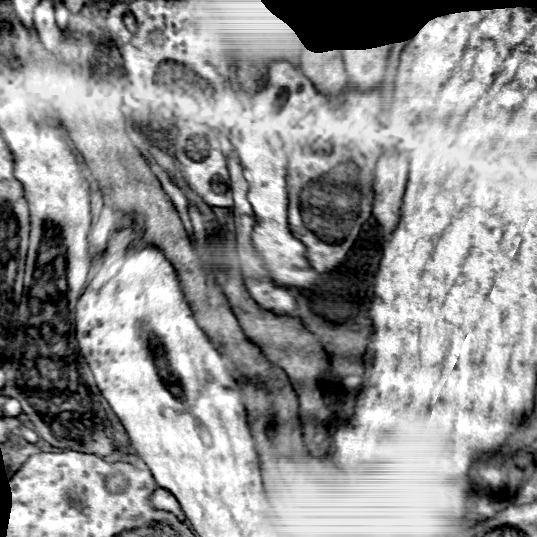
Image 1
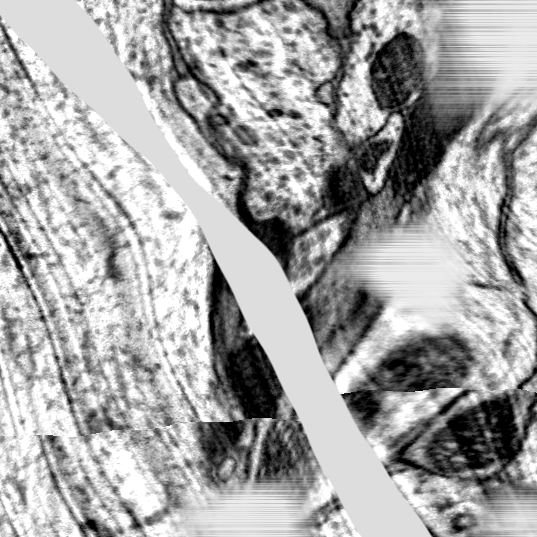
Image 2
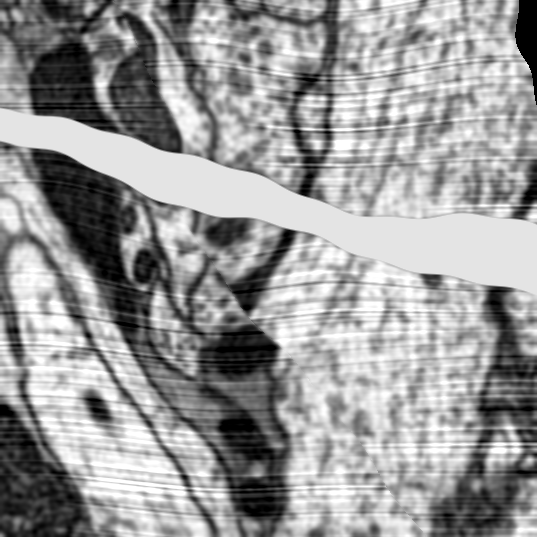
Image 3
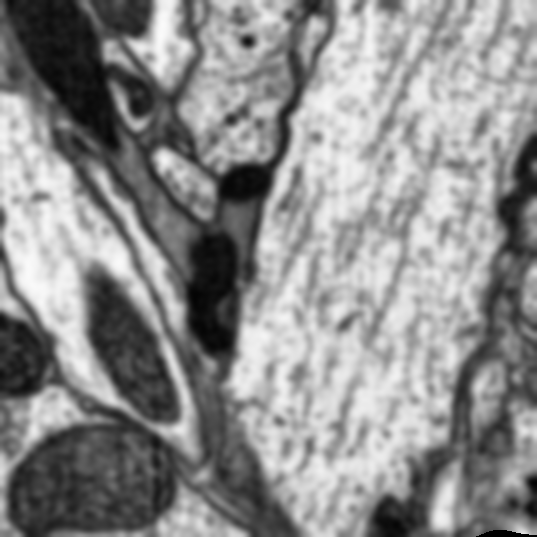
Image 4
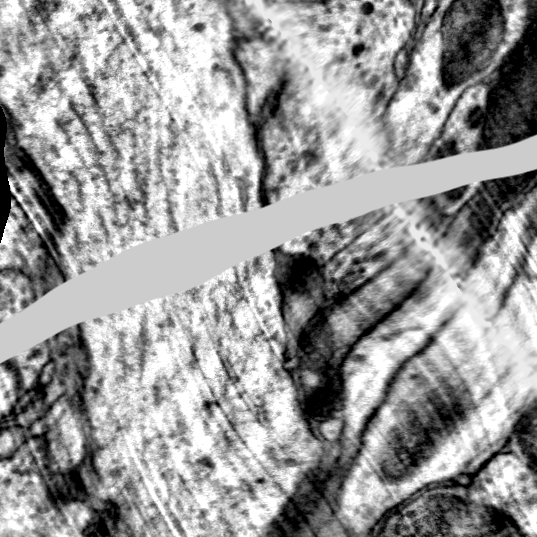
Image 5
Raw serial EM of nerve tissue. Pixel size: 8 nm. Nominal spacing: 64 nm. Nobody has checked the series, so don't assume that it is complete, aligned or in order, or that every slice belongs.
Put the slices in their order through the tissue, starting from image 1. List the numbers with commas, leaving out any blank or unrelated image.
1, 3, 5, 4, 2

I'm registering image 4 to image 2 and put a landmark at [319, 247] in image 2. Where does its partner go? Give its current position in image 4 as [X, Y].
[189, 188]

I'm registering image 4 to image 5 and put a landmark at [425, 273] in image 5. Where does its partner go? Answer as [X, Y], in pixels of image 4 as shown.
[143, 210]

